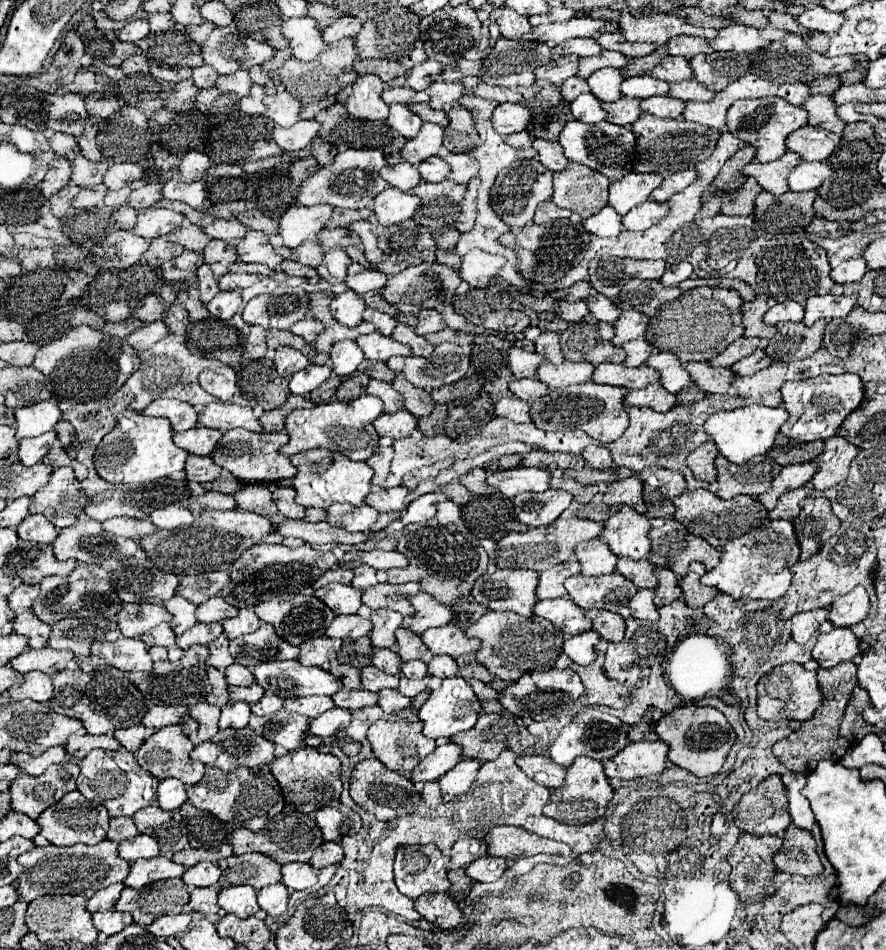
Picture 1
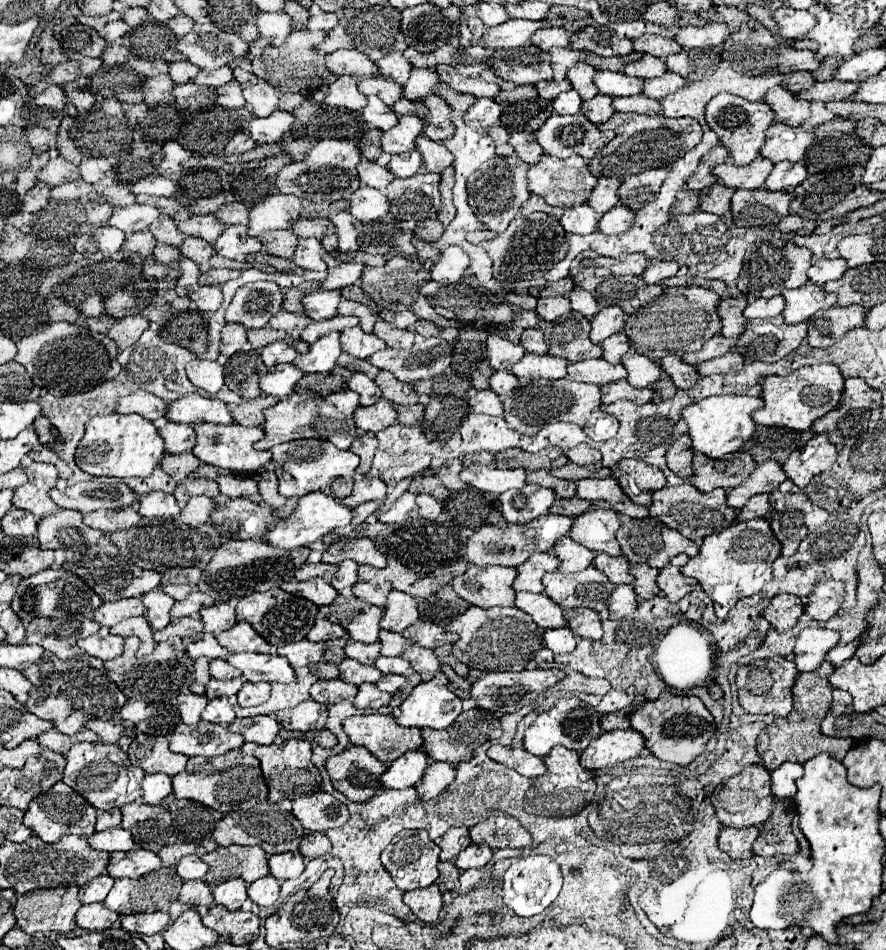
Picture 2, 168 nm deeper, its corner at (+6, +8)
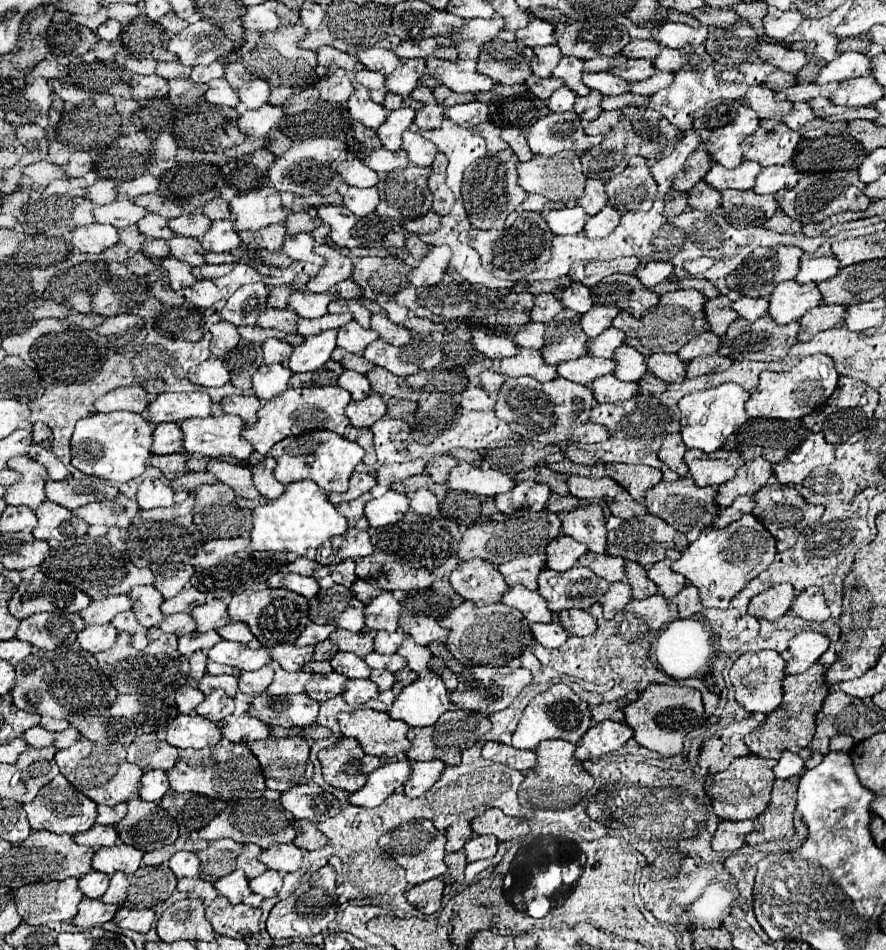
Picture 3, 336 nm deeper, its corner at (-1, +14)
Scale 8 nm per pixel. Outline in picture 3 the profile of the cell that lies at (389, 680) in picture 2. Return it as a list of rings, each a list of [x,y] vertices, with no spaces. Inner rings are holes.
[[[371,670],[369,680],[371,680],[371,682],[375,682],[375,684],[379,686],[379,690],[381,690],[381,692],[391,690],[391,686],[393,686],[393,682],[395,682],[393,674],[391,674],[391,672],[385,672],[385,670]]]

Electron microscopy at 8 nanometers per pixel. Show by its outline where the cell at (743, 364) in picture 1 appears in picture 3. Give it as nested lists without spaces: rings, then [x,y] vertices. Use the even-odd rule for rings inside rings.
[[[709,354],[709,356],[699,356],[691,362],[687,362],[687,378],[695,378],[701,374],[711,374],[711,372],[723,372],[733,364],[733,360],[723,358],[719,354]]]

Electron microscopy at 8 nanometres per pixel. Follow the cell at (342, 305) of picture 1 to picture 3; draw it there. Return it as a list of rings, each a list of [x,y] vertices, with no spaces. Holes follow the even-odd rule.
[[[297,290],[289,296],[287,308],[291,308],[301,318],[321,318],[327,314],[327,304],[331,300],[331,294],[313,294],[307,290]]]

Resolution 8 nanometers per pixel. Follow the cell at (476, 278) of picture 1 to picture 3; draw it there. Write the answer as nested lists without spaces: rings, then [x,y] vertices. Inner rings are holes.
[[[437,246],[437,248],[431,248],[423,258],[421,262],[407,274],[409,278],[409,284],[419,288],[419,286],[433,286],[437,284],[447,266],[449,266],[449,260],[451,260],[451,250],[447,246]]]

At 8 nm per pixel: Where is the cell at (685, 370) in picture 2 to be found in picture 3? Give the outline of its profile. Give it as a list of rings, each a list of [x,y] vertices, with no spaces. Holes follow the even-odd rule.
[[[651,354],[645,360],[647,370],[653,372],[663,382],[683,382],[685,380],[685,364],[677,358],[677,354]]]

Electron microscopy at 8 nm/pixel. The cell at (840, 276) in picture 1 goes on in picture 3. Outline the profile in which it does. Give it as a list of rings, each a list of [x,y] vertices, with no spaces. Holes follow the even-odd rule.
[[[833,256],[829,258],[803,258],[801,264],[799,264],[799,272],[795,276],[795,282],[823,282],[823,280],[829,280],[831,276],[835,276],[839,270],[837,262],[833,260]]]

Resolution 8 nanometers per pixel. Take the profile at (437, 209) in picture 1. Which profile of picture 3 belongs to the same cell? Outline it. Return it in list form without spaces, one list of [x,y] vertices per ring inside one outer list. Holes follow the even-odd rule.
[[[407,166],[385,174],[377,184],[381,198],[377,204],[377,214],[395,220],[425,216],[433,202],[433,194],[427,190],[429,174],[431,170],[421,166]]]

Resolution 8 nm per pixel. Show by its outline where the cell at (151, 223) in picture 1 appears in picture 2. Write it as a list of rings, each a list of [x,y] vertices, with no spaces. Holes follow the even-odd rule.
[[[136,202],[130,206],[118,208],[110,218],[110,226],[116,226],[126,234],[134,234],[138,230],[148,230],[148,226],[158,218],[160,218],[158,208]]]

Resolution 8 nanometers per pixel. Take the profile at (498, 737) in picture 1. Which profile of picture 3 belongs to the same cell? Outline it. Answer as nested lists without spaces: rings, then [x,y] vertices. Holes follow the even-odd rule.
[[[449,710],[433,726],[409,728],[407,738],[411,742],[411,748],[405,752],[405,756],[409,760],[441,760],[447,766],[459,766],[461,752],[465,748],[471,748],[487,730],[491,730],[491,722],[483,714],[467,710]]]

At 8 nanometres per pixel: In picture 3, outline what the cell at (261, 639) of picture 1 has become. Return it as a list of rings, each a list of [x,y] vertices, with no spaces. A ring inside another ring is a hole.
[[[231,622],[231,624],[223,626],[223,628],[219,628],[217,632],[219,632],[219,636],[223,640],[235,640],[235,642],[241,642],[241,644],[245,644],[249,648],[259,646],[257,638],[247,630],[247,626],[243,626],[243,622]]]

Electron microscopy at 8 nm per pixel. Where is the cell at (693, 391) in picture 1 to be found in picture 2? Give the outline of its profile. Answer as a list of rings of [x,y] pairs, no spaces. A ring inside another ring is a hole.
[[[662,378],[660,384],[654,384],[654,390],[656,390],[656,394],[658,394],[662,400],[668,400],[668,398],[672,398],[672,396],[678,392],[678,388],[674,386],[674,382],[672,382],[670,378]]]

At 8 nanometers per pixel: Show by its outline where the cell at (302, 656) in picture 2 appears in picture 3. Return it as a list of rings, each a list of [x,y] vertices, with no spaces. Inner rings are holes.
[[[279,644],[279,646],[273,646],[269,650],[269,656],[279,662],[279,666],[287,672],[297,672],[301,670],[307,662],[311,662],[313,658],[313,646],[307,646],[307,648],[299,648],[299,646],[293,646],[293,644]]]

